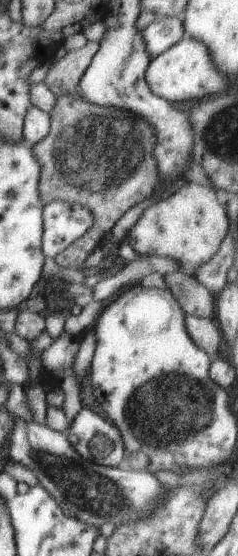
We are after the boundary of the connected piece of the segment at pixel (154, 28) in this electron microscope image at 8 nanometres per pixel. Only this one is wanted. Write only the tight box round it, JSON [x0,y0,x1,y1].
[142,18,185,59]

